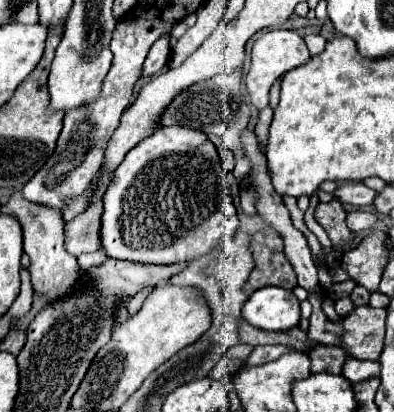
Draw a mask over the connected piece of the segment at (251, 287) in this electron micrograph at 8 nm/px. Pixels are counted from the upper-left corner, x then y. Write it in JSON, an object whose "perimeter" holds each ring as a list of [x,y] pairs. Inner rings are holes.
{"perimeter":[[[274,228],[252,234],[250,248],[254,256],[254,268],[248,276],[248,284],[244,284],[244,294],[252,294],[254,290],[268,286],[268,282],[286,290],[296,286],[292,284],[296,282],[296,274],[284,256],[282,238]]]}

